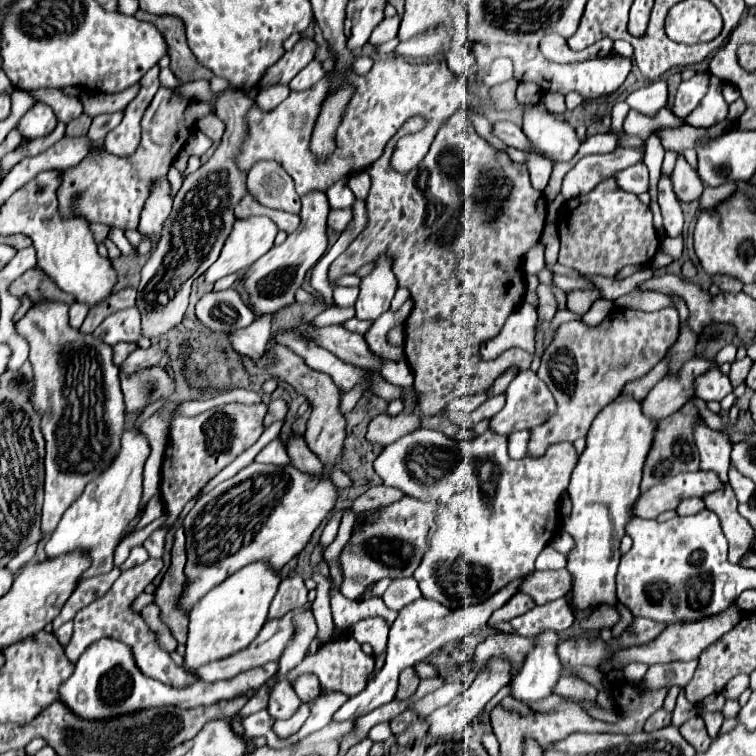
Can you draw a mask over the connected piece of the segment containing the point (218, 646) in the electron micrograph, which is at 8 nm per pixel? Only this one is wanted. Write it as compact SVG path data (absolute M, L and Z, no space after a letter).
M269 562L247 564L231 574L223 584L207 592L191 610L185 668L199 668L207 662L227 658L251 644L267 620L267 612L281 584L281 572Z

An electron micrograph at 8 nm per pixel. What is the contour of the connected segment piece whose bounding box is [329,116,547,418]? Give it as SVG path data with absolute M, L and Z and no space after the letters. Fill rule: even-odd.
M419 116L407 120L407 124L403 124L403 128L399 128L399 132L389 140L389 144L387 144L383 156L367 168L367 172L369 172L369 176L371 176L371 190L369 190L369 196L367 196L367 200L365 200L365 206L367 206L367 226L365 226L365 230L351 242L351 246L331 264L331 268L329 268L329 280L333 282L335 278L339 278L339 276L343 276L343 274L353 274L357 268L361 268L363 264L369 264L371 260L375 260L375 258L381 256L381 254L387 254L387 252L389 252L391 256L395 256L393 272L395 272L395 276L397 276L397 280L399 280L399 286L409 288L409 290L411 290L411 296L413 296L413 300L415 300L415 306L413 306L413 310L411 310L411 314L409 314L409 318L407 318L407 322L405 322L405 358L407 358L407 362L409 362L409 366L411 366L411 370L413 370L413 376L415 376L415 384L413 384L413 386L415 386L415 390L419 392L419 412L421 412L421 416L427 416L427 418L429 418L429 416L443 414L443 412L445 412L445 406L447 406L451 400L455 400L455 398L461 398L461 396L465 396L465 394L485 392L485 390L491 388L491 384L493 384L503 372L507 372L509 368L517 368L517 372L521 372L521 370L527 370L527 368L531 366L533 356L531 356L529 352L521 350L521 348L505 350L505 352L499 354L495 360L483 360L479 350L481 350L481 344L483 344L485 340L491 340L491 338L495 338L495 336L499 334L509 314L521 304L521 300L523 300L523 296L525 296L525 284L523 284L523 272L521 272L521 256L523 256L531 246L535 246L535 244L539 242L541 232L543 232L543 226L545 226L545 206L547 206L547 204L545 204L543 192L539 192L539 190L535 190L535 188L531 186L527 166L521 166L521 164L515 166L515 164L509 160L507 154L495 152L495 150L475 132L475 128L473 128L473 124L471 124L469 118L449 118L449 120L439 128L439 132L435 134L435 140L433 140L433 144L431 144L427 156L417 164L417 168L409 170L407 174L401 174L401 172L393 170L393 168L391 168L391 156L393 156L393 152L395 152L397 140L399 140L401 136L405 136L405 134L413 134L413 132L421 130L423 126L425 126L425 120L421 120ZM457 168L479 168L479 184L475 186L475 190L469 190L469 188L463 190L463 188L461 188L461 178L459 178L455 172L451 172L451 170L457 170ZM461 258L469 258L469 268L467 268L467 270L461 270L461 272L455 272L455 266L457 266L457 262L459 262Z

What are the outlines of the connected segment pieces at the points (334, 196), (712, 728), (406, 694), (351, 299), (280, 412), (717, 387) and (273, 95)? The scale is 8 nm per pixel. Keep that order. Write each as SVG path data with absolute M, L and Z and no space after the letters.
M343 178L341 182L333 184L329 190L327 190L327 200L329 200L329 208L331 210L339 210L339 208L349 208L353 206L355 198L353 198L353 192L347 188L347 178Z
M721 712L705 714L703 720L705 720L705 726L707 726L707 734L711 736L711 740L715 740L717 734L719 734L719 730L721 730L721 724L723 724L723 714Z
M405 668L399 676L399 688L397 688L397 700L407 700L415 694L419 684L419 676L415 676L415 668Z
M336 286L333 289L333 298L340 307L354 306L359 295L359 287Z
M273 400L269 404L269 410L267 410L267 416L265 416L265 426L269 426L271 422L275 420L283 420L287 416L287 402L285 400Z
M711 368L707 372L707 376L699 376L695 382L695 396L701 398L703 402L711 402L717 400L721 402L729 392L731 392L731 382L725 374L721 374L719 368Z
M275 84L275 86L269 86L269 88L261 88L255 102L259 104L261 110L273 110L275 106L279 106L281 100L287 98L289 94L289 86L287 84Z

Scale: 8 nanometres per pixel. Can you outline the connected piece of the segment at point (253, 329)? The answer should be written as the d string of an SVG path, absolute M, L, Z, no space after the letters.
M265 314L263 318L257 318L251 326L231 332L229 340L233 348L239 350L241 354L257 358L259 354L265 352L265 344L269 340L269 328L271 328L271 314Z

